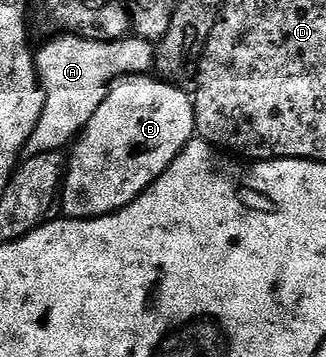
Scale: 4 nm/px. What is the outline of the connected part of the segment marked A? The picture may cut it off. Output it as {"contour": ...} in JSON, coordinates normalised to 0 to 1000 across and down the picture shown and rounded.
{"contour":[[[169,101],[132,132],[117,132],[107,151],[107,204],[120,218],[129,297],[120,314],[101,370],[89,381],[77,412],[83,443],[117,431],[163,431],[190,423],[190,409],[215,412],[242,384],[242,367],[285,325],[285,314],[304,297],[304,272],[368,218],[393,207],[451,207],[475,174],[475,129],[442,106],[393,101],[368,106],[359,118],[279,118],[267,106],[227,101]]]}

